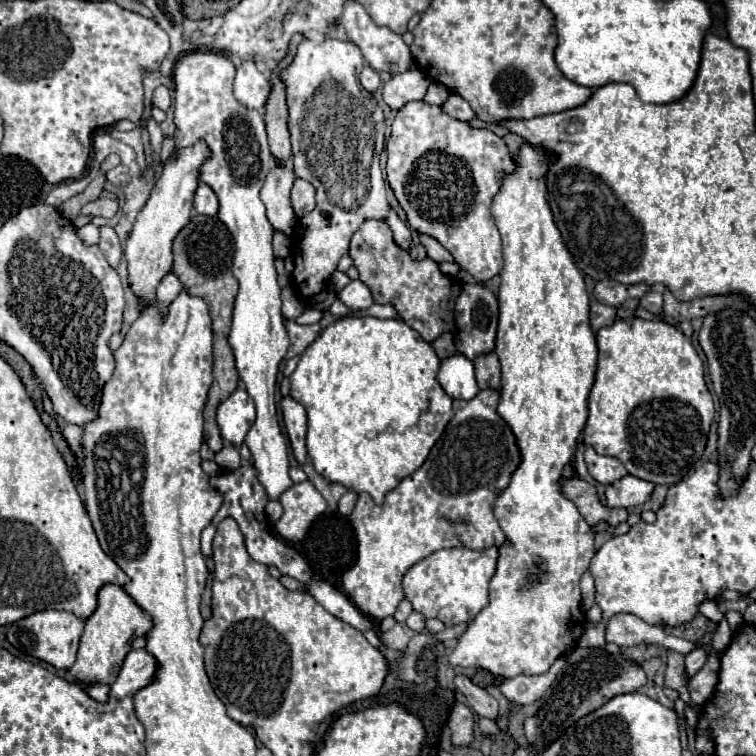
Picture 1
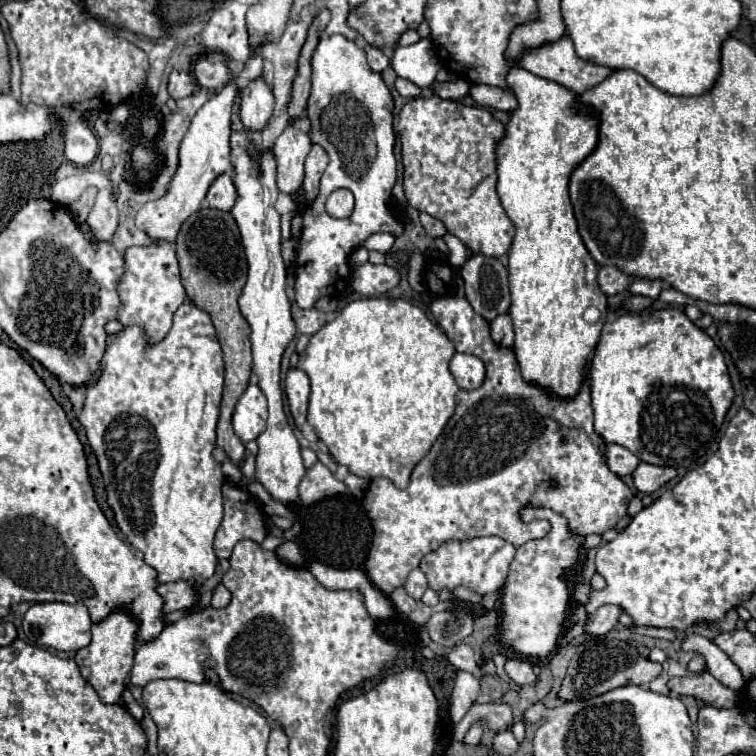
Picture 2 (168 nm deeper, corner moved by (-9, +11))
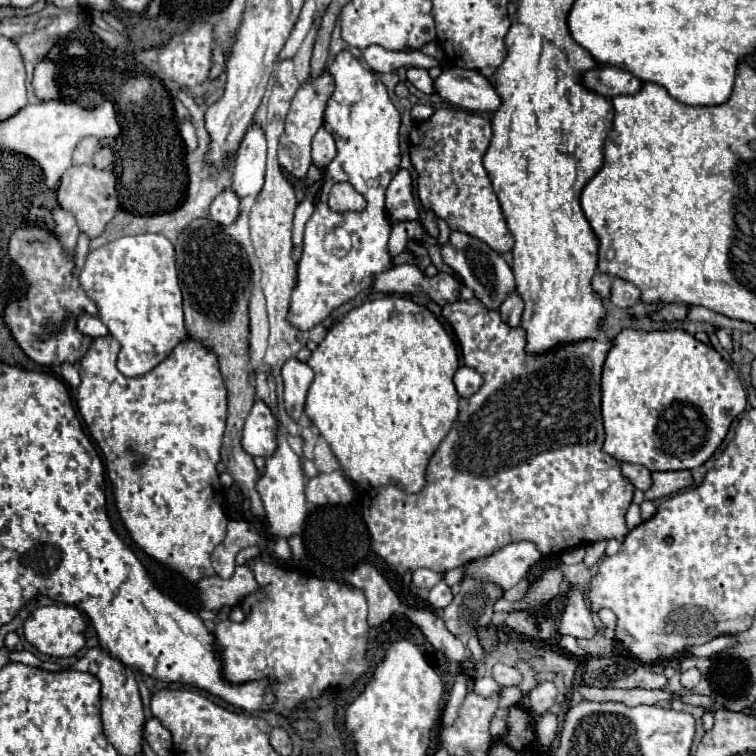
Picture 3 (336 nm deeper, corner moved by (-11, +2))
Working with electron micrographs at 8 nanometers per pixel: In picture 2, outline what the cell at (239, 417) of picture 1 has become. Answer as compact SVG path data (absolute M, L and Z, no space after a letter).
M249 385L239 397L233 413L233 429L237 437L247 443L257 439L265 429L267 421L267 399L257 385Z

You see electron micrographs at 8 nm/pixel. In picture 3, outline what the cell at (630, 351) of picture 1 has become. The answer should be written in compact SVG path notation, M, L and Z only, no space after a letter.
M623 330L617 334L603 366L601 396L605 424L603 452L619 462L641 464L651 472L693 470L705 464L747 404L745 390L729 362L725 362L713 346L695 340L683 330Z

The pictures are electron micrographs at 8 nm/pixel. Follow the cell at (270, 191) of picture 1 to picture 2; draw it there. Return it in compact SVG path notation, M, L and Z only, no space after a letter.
M301 117L287 123L283 135L277 137L273 153L277 159L277 187L285 195L295 195L303 183L303 163L311 149L309 119Z

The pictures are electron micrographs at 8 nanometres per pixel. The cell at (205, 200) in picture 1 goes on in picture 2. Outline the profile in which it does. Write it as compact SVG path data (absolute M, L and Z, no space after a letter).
M225 173L219 175L207 191L207 201L209 201L209 207L213 207L213 209L229 211L235 205L235 199L237 199L237 193L233 187L233 181Z

